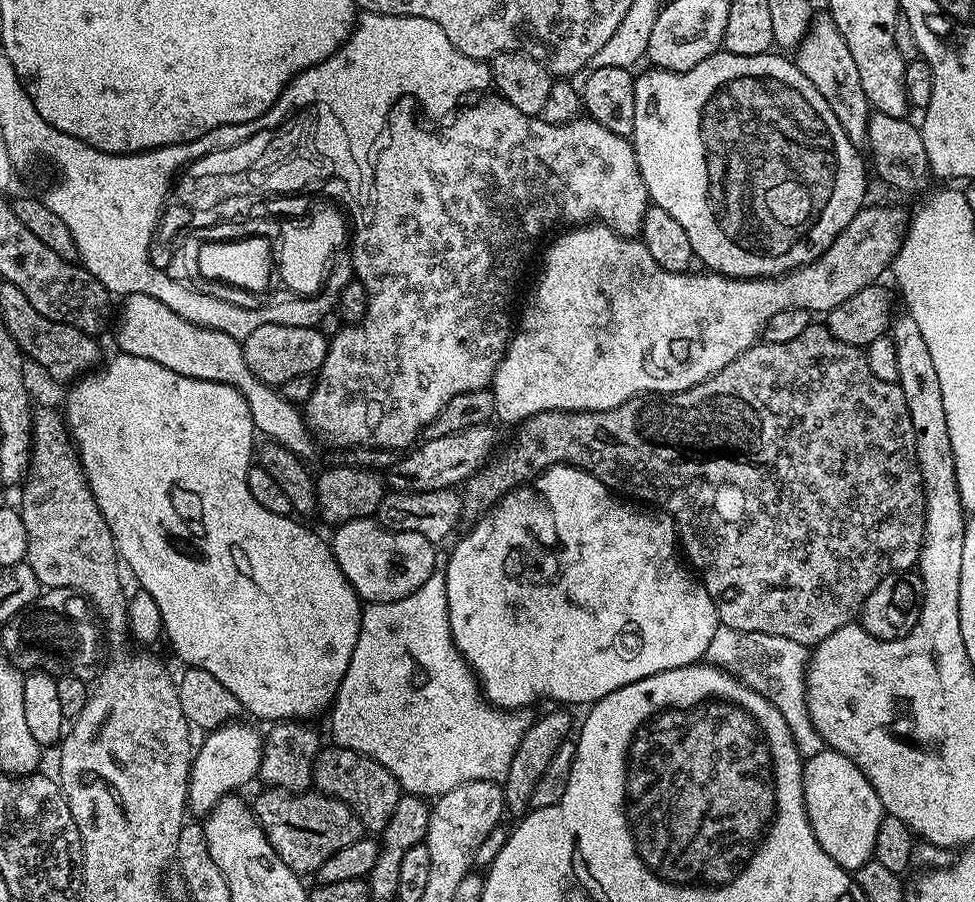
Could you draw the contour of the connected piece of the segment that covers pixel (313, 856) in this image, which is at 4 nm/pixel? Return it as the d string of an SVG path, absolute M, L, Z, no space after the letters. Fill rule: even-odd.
M268 788L256 801L251 801L250 807L278 858L298 874L319 873L326 858L362 836L360 819L343 802L315 790L286 792L282 788Z

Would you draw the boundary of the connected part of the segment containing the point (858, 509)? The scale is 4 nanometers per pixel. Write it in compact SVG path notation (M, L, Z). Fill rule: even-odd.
M809 322L806 330L790 342L757 342L738 354L734 362L718 370L718 374L695 384L693 388L635 396L633 400L622 402L622 406L614 406L605 412L534 414L517 428L520 429L513 434L512 441L505 448L503 445L493 459L464 481L462 512L465 517L479 517L505 494L528 483L533 476L539 476L546 469L556 464L571 464L573 468L589 472L617 494L637 496L648 504L657 504L660 507L657 509L666 510L676 523L679 547L710 594L716 607L716 619L723 627L774 634L778 638L790 638L790 642L815 646L830 638L834 630L842 630L842 626L853 623L859 617L860 607L866 602L870 590L874 590L882 578L904 574L909 571L907 568L917 567L924 541L924 483L916 461L914 422L910 422L910 410L906 410L906 394L902 394L899 383L882 382L882 378L870 370L865 349L838 342L838 338L834 338L823 323Z

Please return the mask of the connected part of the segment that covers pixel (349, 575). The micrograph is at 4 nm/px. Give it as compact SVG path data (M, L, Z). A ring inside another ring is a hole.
M372 518L348 520L333 532L330 547L334 558L356 595L368 604L398 602L414 594L438 567L437 545L417 532L391 532Z

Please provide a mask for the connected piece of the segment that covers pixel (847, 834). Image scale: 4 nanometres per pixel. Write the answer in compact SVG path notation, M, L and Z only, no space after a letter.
M825 750L804 760L804 805L818 846L849 874L873 859L878 826L886 815L874 786L850 758L840 752Z

